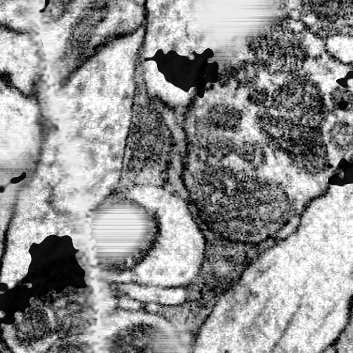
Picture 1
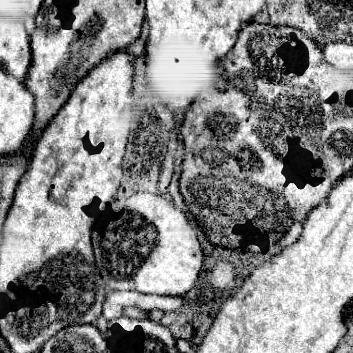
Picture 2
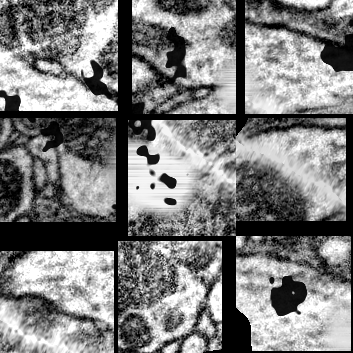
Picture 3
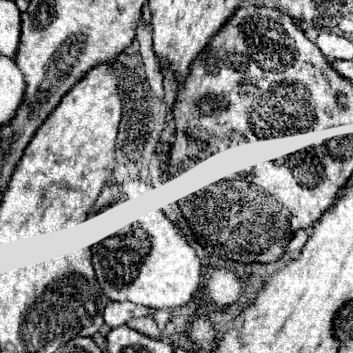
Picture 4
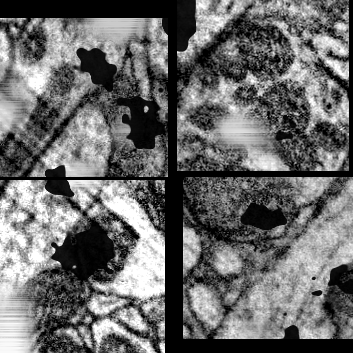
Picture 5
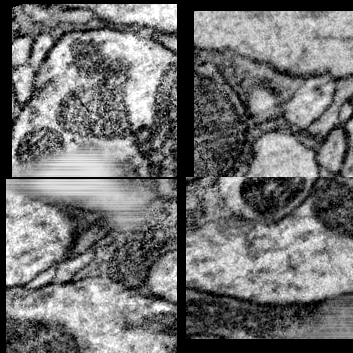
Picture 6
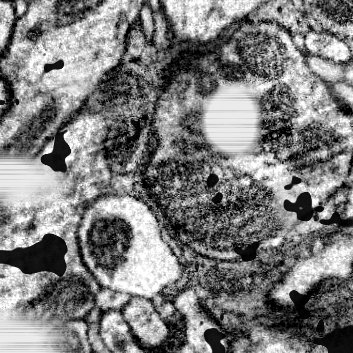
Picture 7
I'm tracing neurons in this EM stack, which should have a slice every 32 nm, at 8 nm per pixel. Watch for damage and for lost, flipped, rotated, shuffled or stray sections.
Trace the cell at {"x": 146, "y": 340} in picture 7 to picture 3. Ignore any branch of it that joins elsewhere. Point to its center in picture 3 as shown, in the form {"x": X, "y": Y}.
{"x": 39, "y": 177}

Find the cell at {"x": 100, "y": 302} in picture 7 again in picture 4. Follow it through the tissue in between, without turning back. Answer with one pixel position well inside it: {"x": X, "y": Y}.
{"x": 117, "y": 314}

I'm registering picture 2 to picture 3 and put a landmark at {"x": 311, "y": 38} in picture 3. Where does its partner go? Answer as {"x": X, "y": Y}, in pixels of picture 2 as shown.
{"x": 57, "y": 122}

